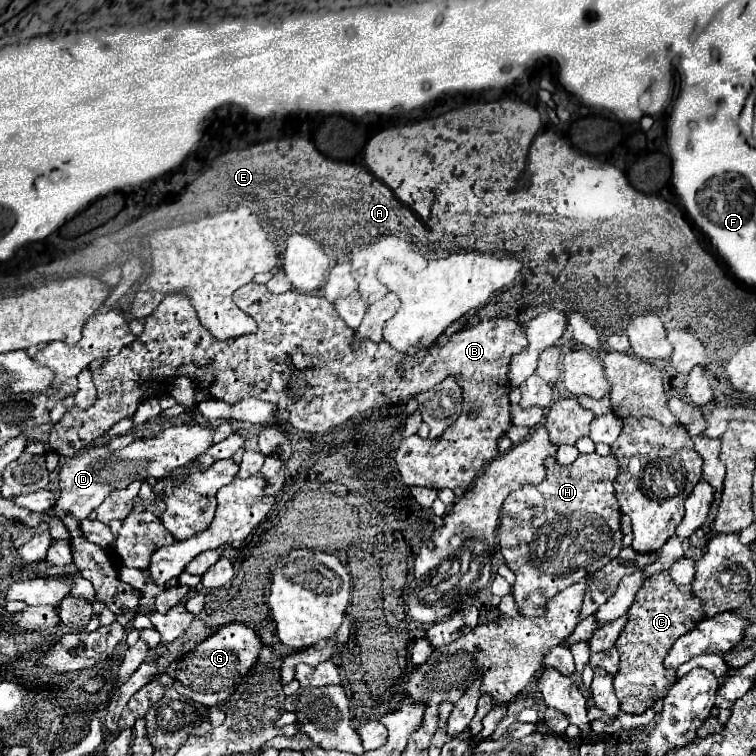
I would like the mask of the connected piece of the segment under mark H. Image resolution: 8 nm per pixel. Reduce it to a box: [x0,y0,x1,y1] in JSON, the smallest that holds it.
[499,454,621,616]

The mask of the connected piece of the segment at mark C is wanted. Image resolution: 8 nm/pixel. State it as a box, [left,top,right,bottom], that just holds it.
[613,572,703,712]

